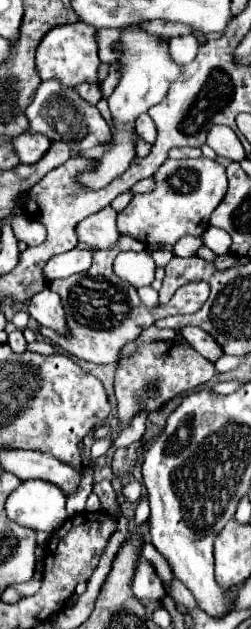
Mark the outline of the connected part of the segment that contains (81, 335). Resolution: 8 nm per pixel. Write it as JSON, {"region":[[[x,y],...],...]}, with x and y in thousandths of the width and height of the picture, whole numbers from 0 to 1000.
{"region":[[[486,375],[478,385],[462,388],[462,394],[382,401],[359,429],[343,429],[335,436],[295,436],[279,442],[207,448],[207,461],[223,467],[239,467],[239,474],[247,474],[271,531],[247,534],[247,531],[223,531],[199,521],[167,518],[159,521],[167,534],[199,537],[223,550],[239,550],[255,560],[271,560],[303,569],[327,569],[367,579],[438,579],[438,576],[470,572],[478,553],[502,544],[550,537],[558,528],[574,521],[606,518],[606,512],[622,512],[629,506],[693,502],[693,499],[773,499],[829,477],[837,455],[821,448],[749,448],[701,461],[701,467],[685,471],[685,477],[669,483],[622,486],[614,493],[582,493],[558,483],[542,461],[510,448],[478,445],[446,429],[454,410],[494,397],[558,401],[558,397],[574,397],[574,388]]]}

